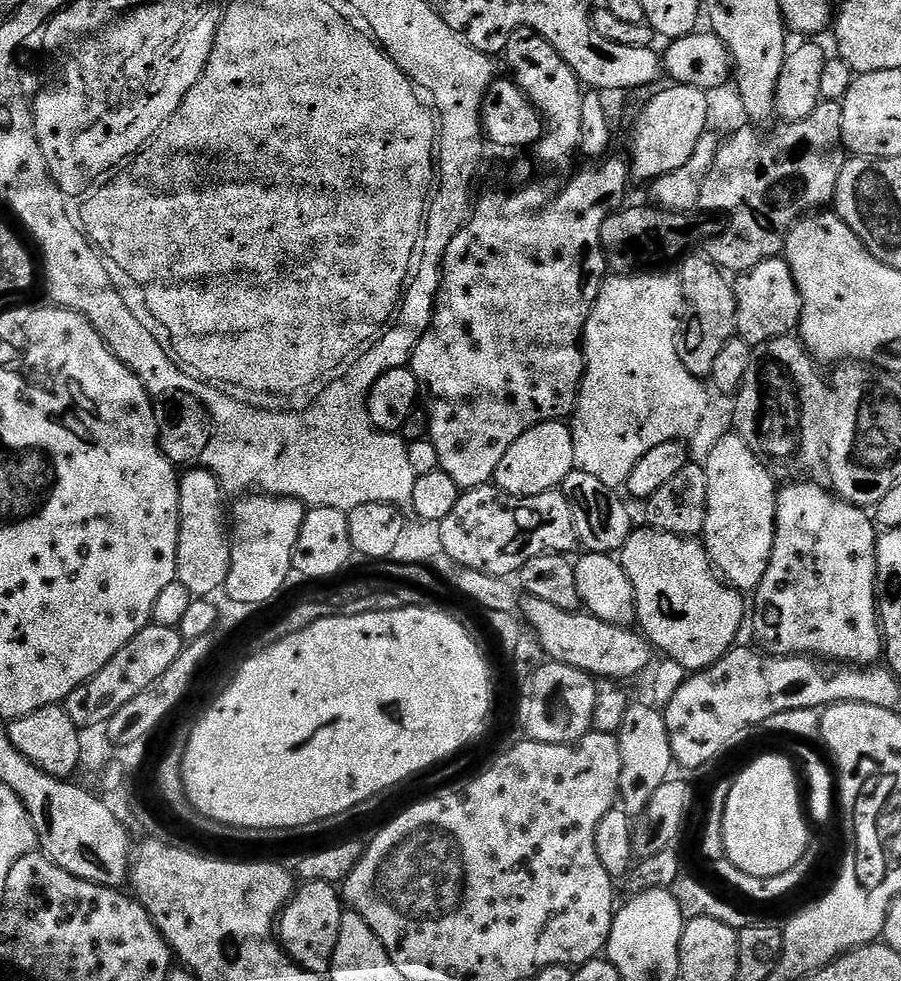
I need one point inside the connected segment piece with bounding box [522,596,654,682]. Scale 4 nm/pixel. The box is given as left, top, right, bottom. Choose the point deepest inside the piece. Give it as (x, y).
(576, 639)

